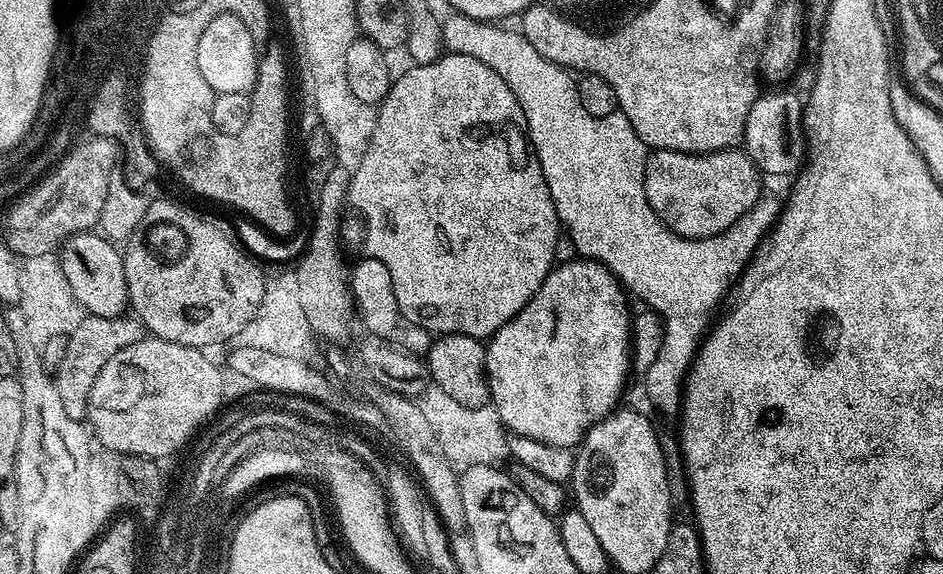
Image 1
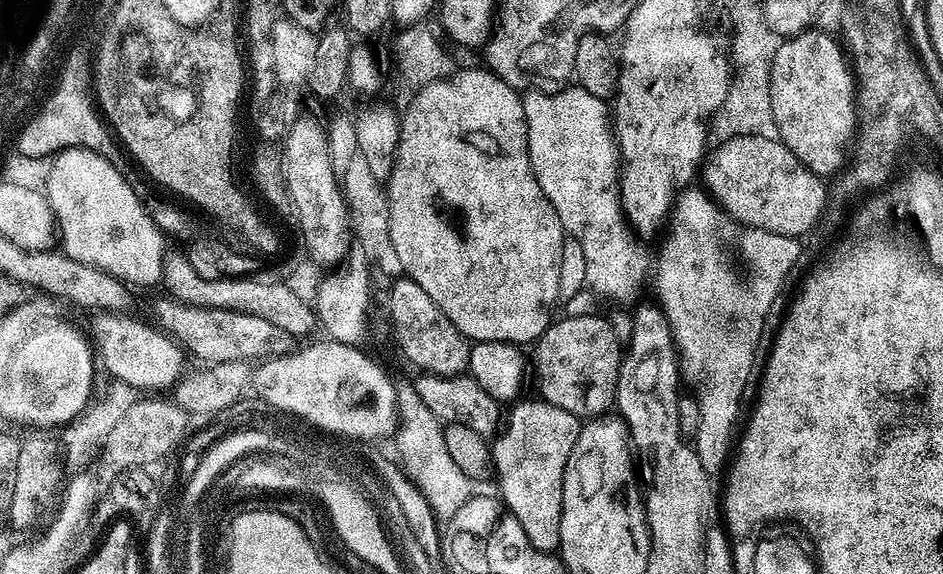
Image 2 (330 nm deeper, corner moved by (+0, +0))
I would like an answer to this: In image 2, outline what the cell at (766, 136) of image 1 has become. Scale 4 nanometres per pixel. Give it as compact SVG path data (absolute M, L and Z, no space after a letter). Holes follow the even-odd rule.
M816 31L800 32L785 39L782 48L771 57L769 94L779 140L810 171L821 178L832 178L846 164L841 147L852 125L849 91L854 87L854 72L841 41L836 36L837 41L824 32Z

